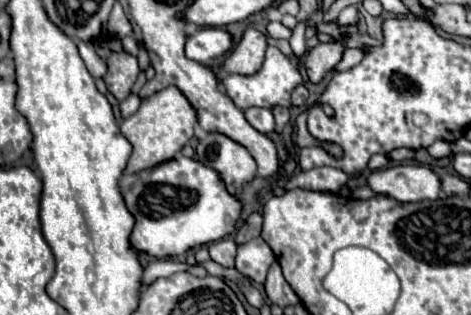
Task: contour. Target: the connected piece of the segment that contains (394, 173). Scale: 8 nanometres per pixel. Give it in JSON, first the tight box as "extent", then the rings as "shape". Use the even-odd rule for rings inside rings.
{"extent":[367,165,439,203],"shape":[[[395,165],[371,171],[367,185],[377,195],[387,195],[399,203],[439,199],[439,177],[425,165]]]}

